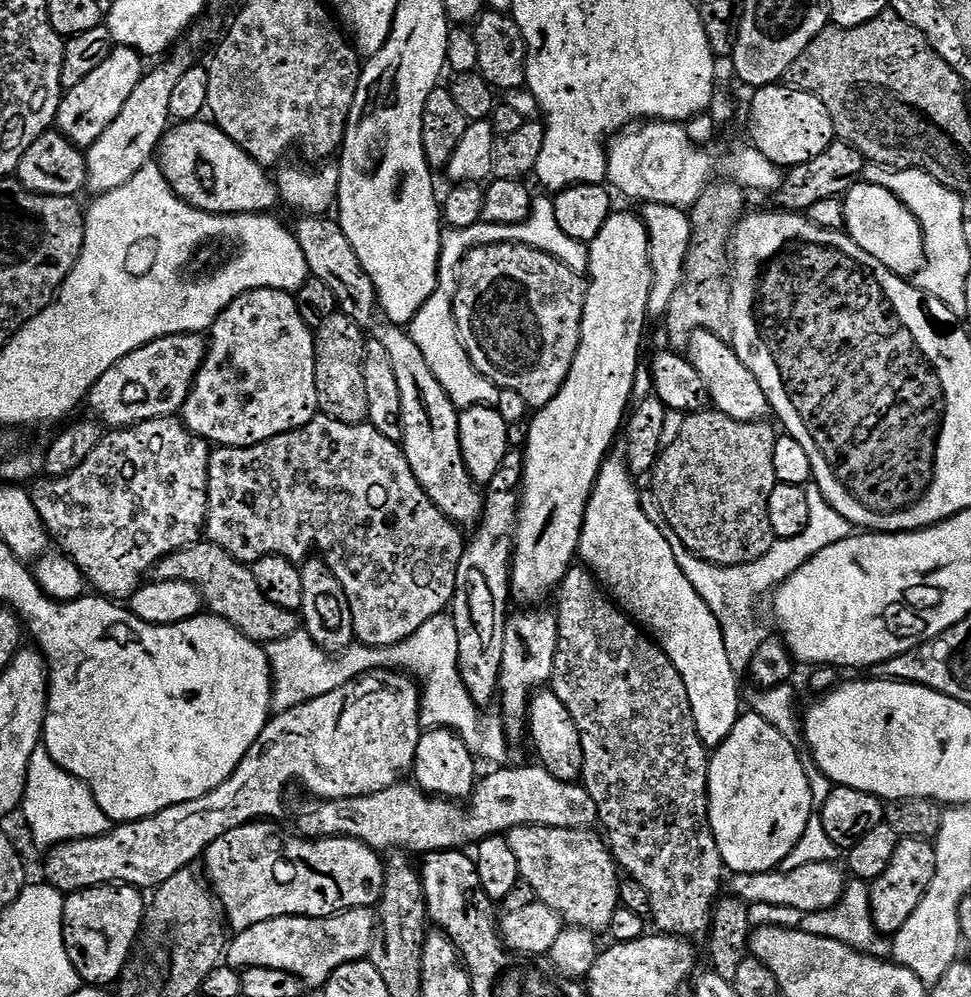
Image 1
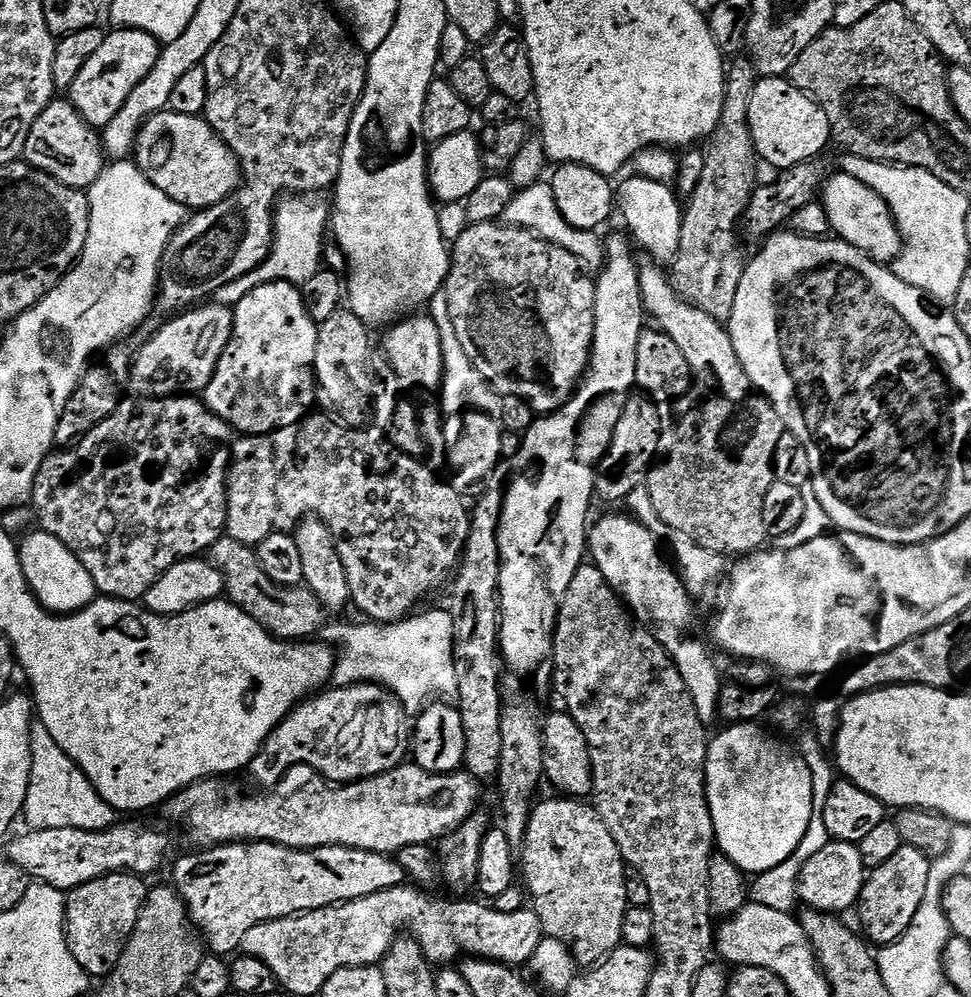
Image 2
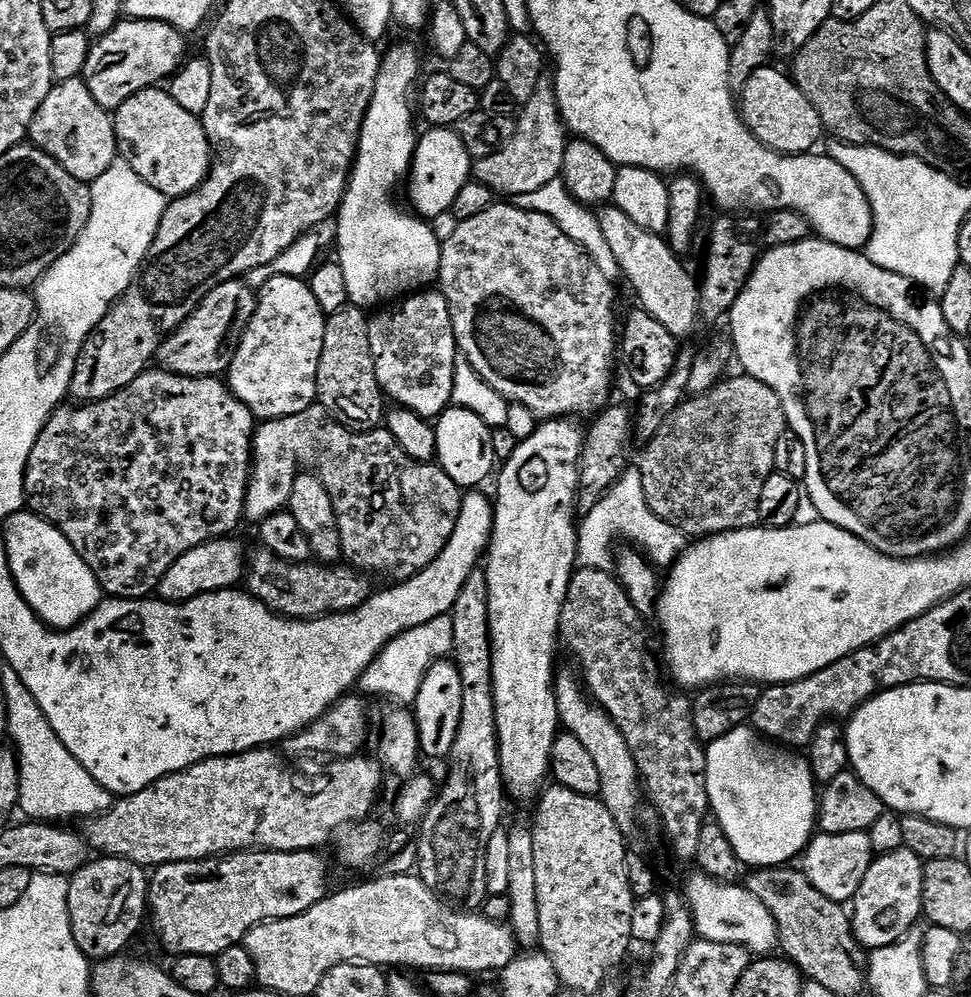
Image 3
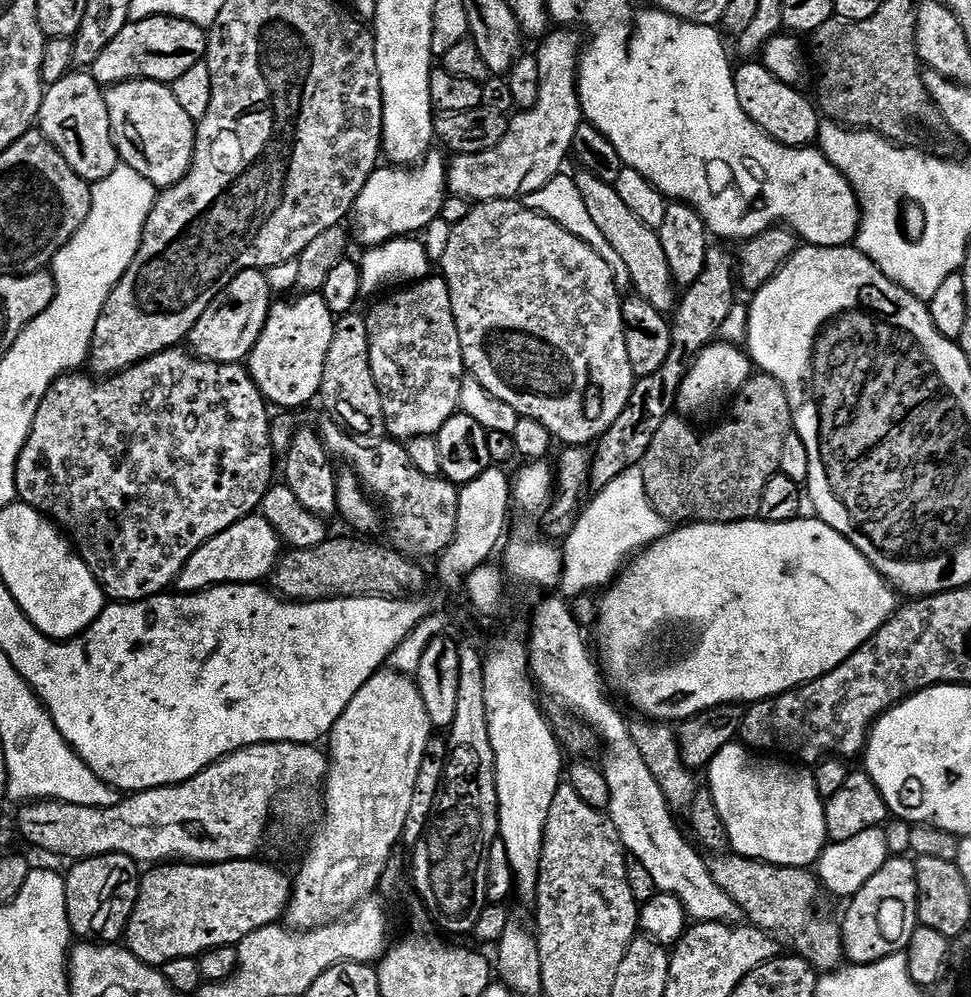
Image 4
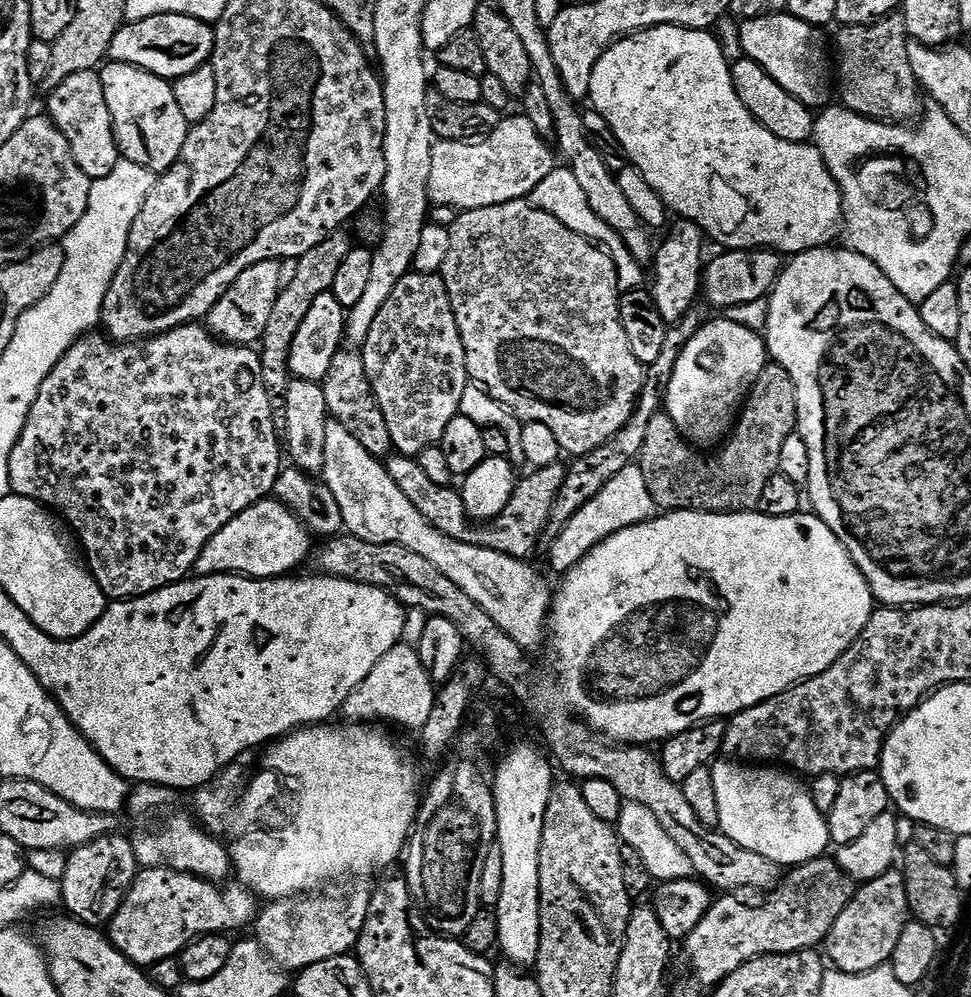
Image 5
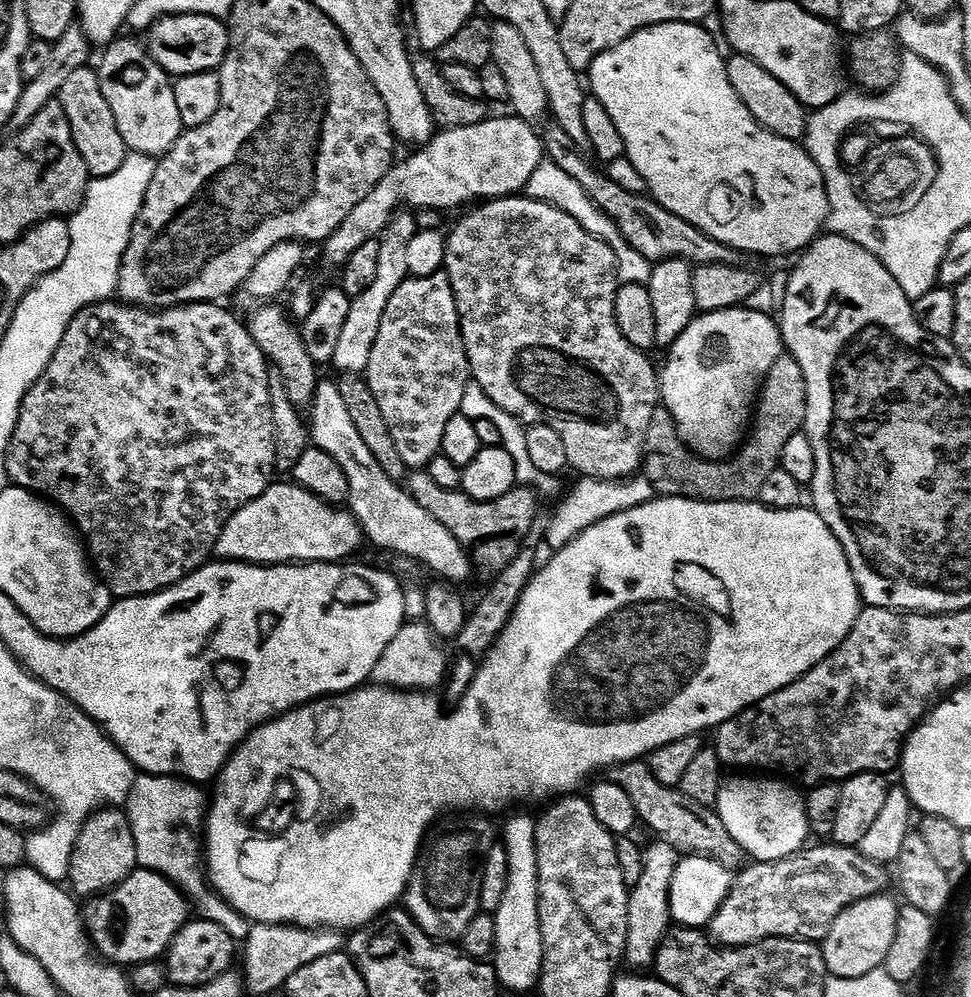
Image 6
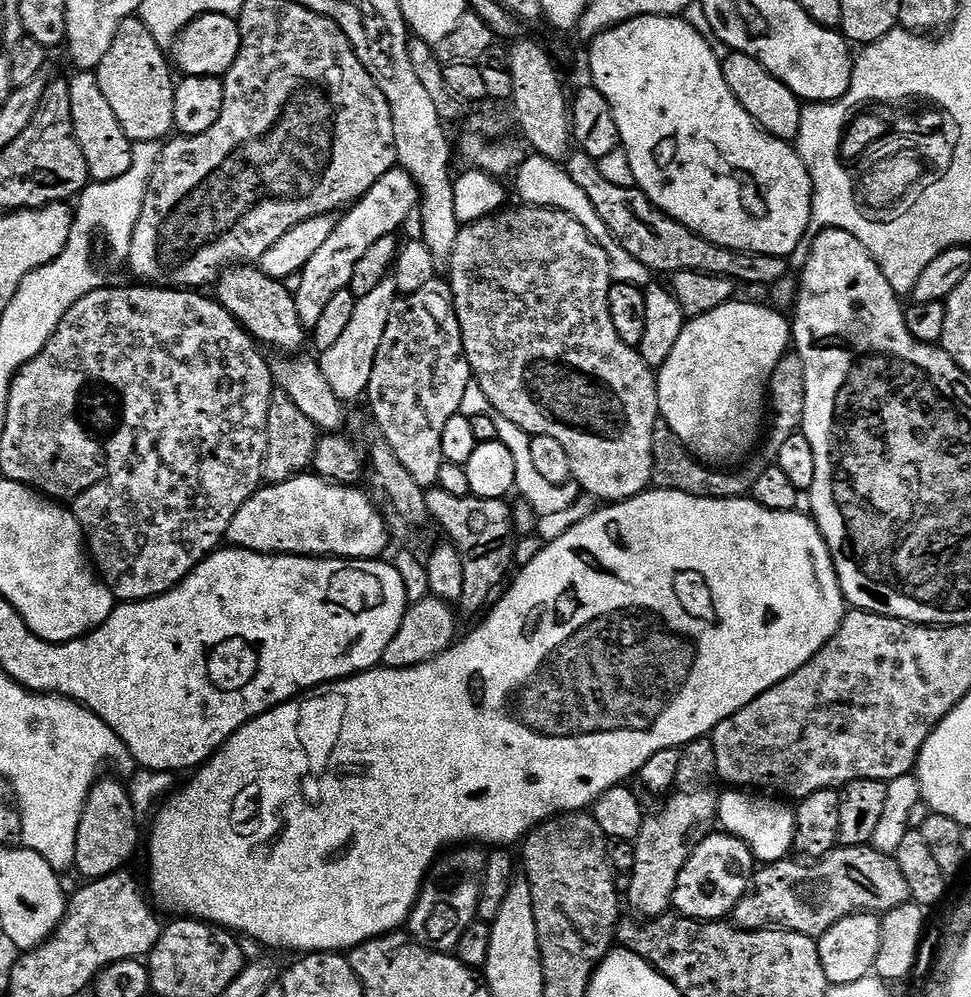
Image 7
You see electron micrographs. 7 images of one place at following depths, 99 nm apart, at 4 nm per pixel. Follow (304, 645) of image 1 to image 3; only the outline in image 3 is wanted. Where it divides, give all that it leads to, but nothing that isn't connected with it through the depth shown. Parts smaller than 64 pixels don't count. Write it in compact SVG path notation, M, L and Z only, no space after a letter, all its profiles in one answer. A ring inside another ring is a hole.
M451 615L439 616L434 618L434 622L426 622L414 630L403 632L376 655L376 661L361 676L359 687L365 688L372 696L389 696L400 706L415 705L426 670L430 670L435 660L445 659L451 653L453 642Z

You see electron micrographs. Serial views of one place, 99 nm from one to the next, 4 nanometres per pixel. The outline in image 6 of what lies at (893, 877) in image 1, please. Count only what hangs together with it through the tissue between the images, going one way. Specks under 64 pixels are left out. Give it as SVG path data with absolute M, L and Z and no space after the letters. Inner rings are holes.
M891 895L871 896L862 902L854 902L830 926L826 938L822 942L824 961L832 978L862 978L862 974L870 974L884 967L886 954L890 954L890 946L894 942L894 930L898 930L898 914L901 905L891 900Z

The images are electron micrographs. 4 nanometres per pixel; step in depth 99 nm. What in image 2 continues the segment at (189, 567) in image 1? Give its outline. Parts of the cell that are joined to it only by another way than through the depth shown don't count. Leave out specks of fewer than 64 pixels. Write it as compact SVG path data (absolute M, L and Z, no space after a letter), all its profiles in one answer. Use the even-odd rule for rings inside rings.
M228 535L220 537L210 549L210 560L215 568L224 576L224 591L227 599L239 606L243 612L250 614L254 622L258 622L278 640L285 642L304 642L324 624L326 610L322 602L307 586L299 588L283 588L270 578L266 578L266 570L256 557L255 547L238 542Z

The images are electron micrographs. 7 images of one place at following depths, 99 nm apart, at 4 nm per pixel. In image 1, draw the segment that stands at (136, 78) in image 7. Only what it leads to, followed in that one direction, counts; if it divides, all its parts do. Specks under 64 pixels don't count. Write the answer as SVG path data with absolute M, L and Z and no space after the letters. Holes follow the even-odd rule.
M204 118L169 127L160 140L158 163L172 191L203 212L222 216L271 213L280 200L275 179L264 173L265 165L250 158L215 123Z

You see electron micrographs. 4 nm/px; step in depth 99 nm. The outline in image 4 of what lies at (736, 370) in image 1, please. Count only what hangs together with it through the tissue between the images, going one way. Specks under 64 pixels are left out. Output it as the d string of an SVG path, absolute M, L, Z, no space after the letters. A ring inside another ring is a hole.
M583 170L577 173L574 179L582 194L582 202L586 202L591 220L598 225L598 230L602 230L606 242L610 242L614 251L625 260L626 270L630 270L631 291L646 298L646 302L650 302L654 310L671 313L678 304L678 289L672 281L666 254L662 251L659 231L646 226L646 222L642 222L642 218L638 218L638 214L634 214L634 210L630 210L630 206L626 206L622 198L618 198L615 184L607 184L602 178Z

